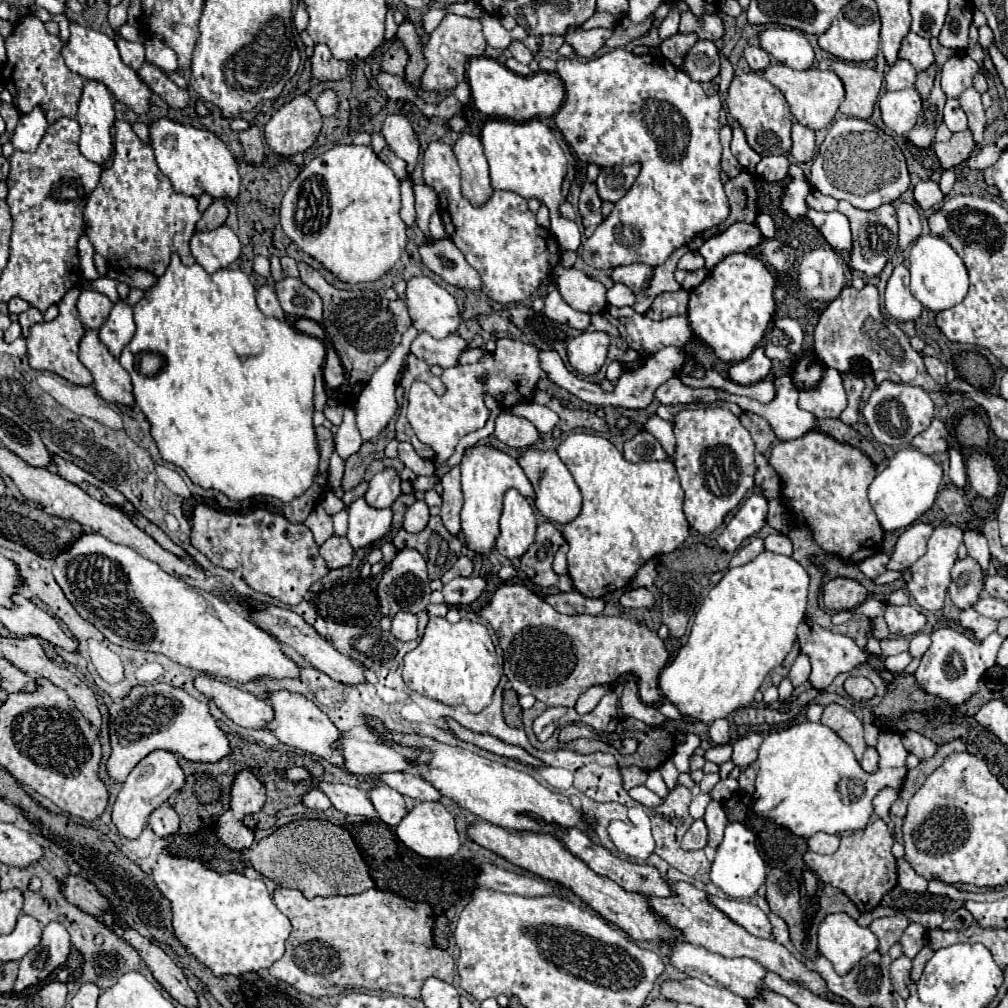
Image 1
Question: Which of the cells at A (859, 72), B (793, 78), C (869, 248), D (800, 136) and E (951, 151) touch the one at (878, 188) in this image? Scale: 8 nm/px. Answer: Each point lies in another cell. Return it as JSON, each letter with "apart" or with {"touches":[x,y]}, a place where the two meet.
{"A":{"touches":[854,116]},"B":{"touches":[832,120]},"C":{"touches":[849,202]},"D":{"touches":[814,156]},"E":"apart"}

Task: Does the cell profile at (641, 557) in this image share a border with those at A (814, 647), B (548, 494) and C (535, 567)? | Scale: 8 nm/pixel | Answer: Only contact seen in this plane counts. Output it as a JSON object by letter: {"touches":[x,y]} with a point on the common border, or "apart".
{"A":"apart","B":{"touches":[575,484]},"C":{"touches":[572,581]}}

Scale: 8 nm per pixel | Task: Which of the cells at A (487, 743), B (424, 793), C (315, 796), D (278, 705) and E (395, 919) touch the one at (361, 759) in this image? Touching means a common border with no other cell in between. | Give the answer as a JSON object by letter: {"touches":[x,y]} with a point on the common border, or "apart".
{"A":"apart","B":{"touches":[393,771]},"C":"apart","D":{"touches":[340,750]},"E":"apart"}

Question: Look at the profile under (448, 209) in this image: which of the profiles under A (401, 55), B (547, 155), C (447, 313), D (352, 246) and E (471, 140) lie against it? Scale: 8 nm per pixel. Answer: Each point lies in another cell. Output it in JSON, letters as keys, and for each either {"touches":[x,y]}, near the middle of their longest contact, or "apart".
{"A":"apart","B":{"touches":[513,192]},"C":"apart","D":"apart","E":{"touches":[460,184]}}

